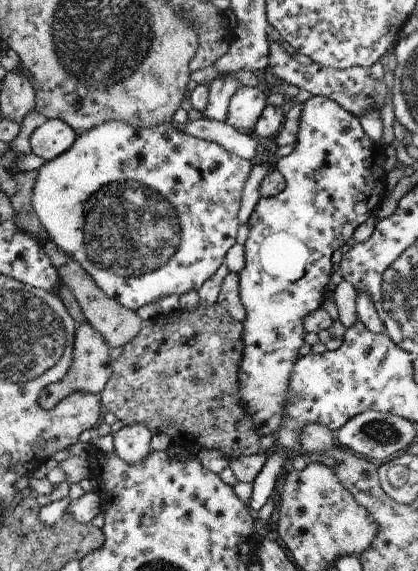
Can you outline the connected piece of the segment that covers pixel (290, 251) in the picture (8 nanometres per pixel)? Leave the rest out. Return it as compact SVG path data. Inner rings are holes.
M320 95L310 97L304 103L304 110L300 120L300 126L298 131L298 137L296 147L290 155L285 157L273 158L275 167L282 173L285 178L284 190L273 197L261 197L256 203L252 214L250 215L249 221L249 234L248 239L244 244L245 248L245 267L239 272L239 297L241 298L242 304L245 308L245 317L243 318L243 358L242 364L239 366L239 397L244 405L247 413L252 417L253 425L261 438L270 437L274 435L277 438L280 428L283 426L285 420L285 407L288 406L289 402L289 383L292 382L293 370L297 361L300 360L298 356L298 350L302 348L304 344L304 332L307 330L305 326L305 319L316 311L316 308L320 308L320 304L324 302L324 292L330 284L330 276L332 276L332 254L352 238L354 230L366 222L370 218L370 214L374 210L380 208L383 198L387 194L386 179L387 172L384 169L384 162L388 161L388 157L385 153L385 146L380 142L376 142L364 132L362 125L360 124L359 118L353 115L351 112L344 110L339 103L332 99L321 97Z

